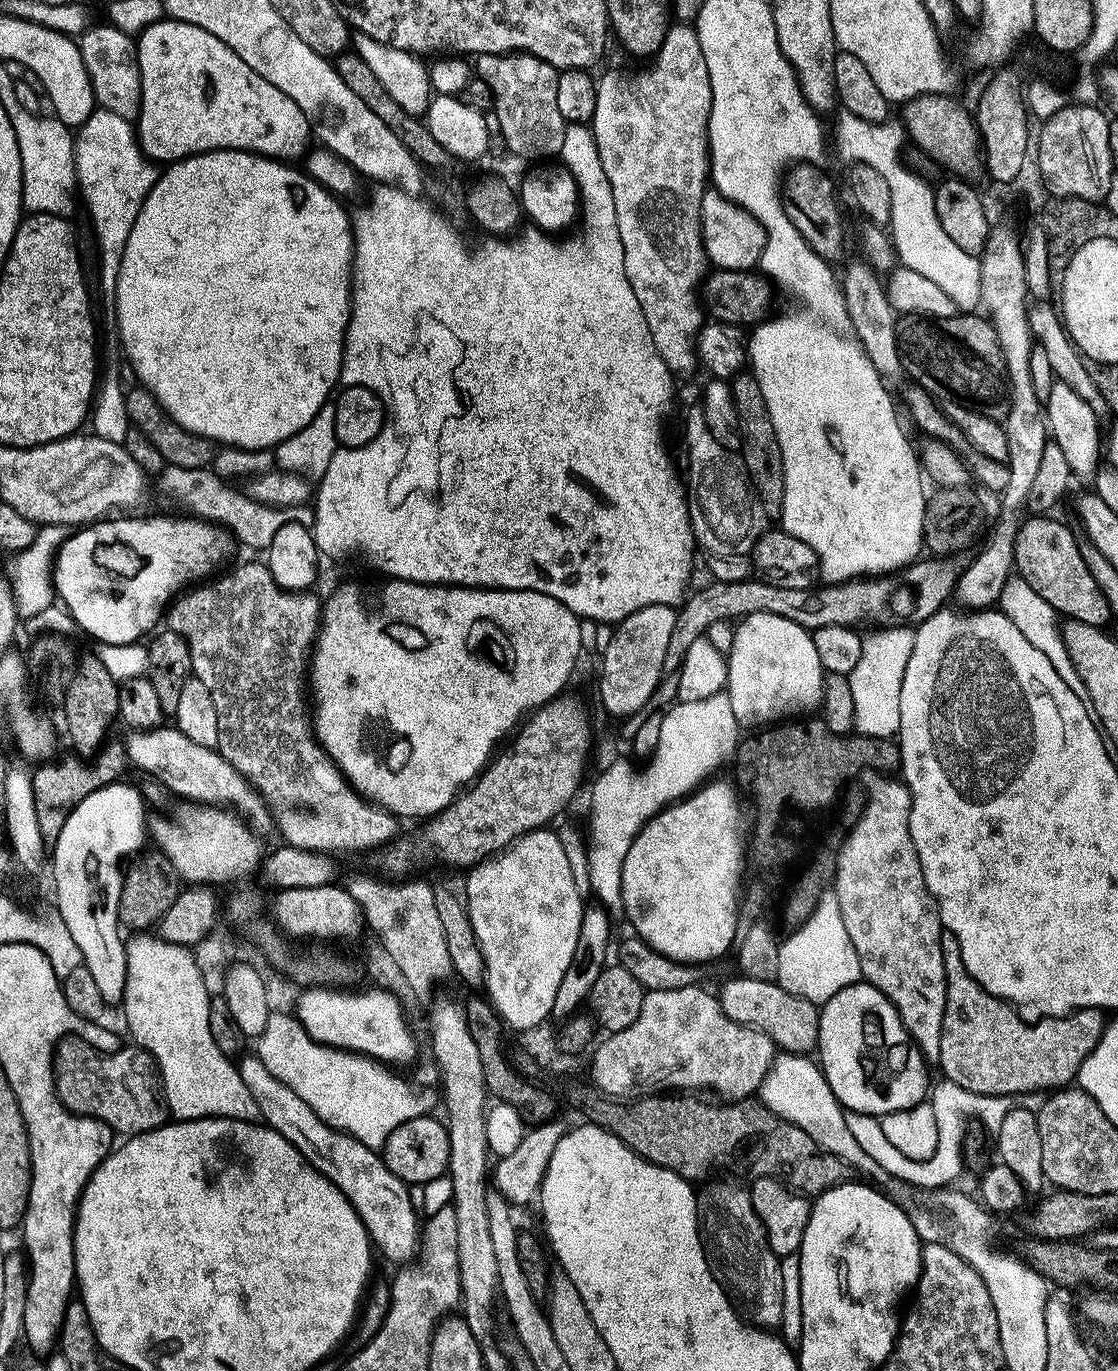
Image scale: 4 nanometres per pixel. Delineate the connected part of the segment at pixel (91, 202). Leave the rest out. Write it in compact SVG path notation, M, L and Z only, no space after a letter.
M95 111L78 129L74 139L78 190L83 203L84 200L88 203L98 250L100 246L100 280L104 283L105 294L112 298L116 294L126 242L130 242L130 230L134 230L134 222L138 222L138 214L162 172L140 149L140 138L133 121L118 118L118 114Z

